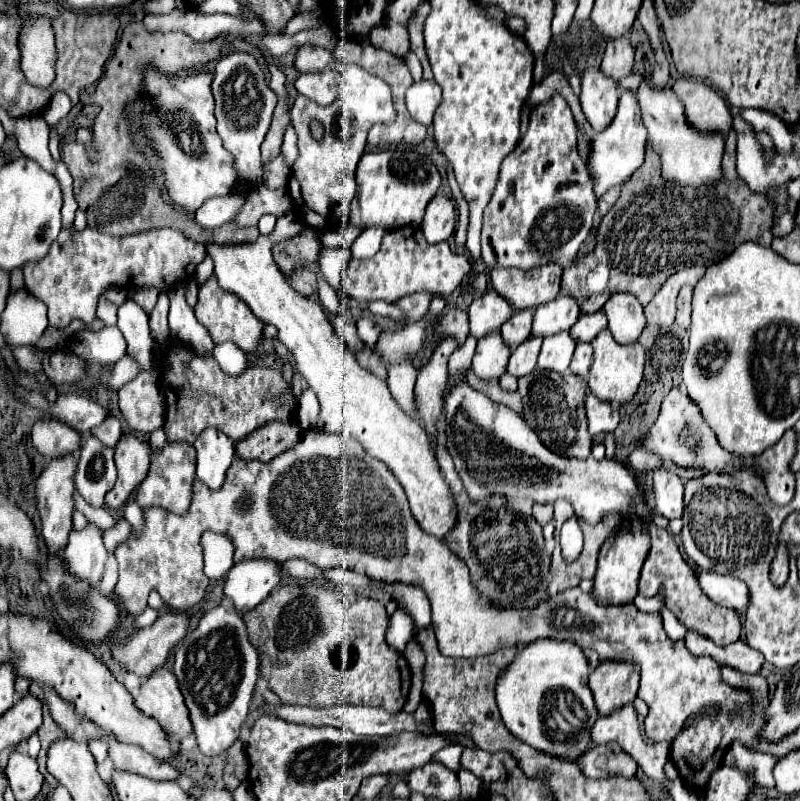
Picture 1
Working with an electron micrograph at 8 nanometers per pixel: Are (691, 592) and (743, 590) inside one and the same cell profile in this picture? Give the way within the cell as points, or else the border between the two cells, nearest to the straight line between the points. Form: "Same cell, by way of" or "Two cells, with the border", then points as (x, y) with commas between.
Two cells, with the border (696, 573), (702, 592), (705, 592), (706, 596), (711, 601), (714, 601), (714, 604), (723, 605), (723, 607), (735, 610)

